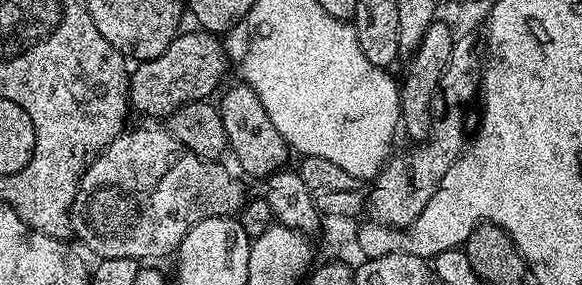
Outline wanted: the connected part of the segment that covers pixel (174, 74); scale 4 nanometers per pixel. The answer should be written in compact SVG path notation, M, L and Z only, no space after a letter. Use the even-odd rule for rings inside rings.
M192 28L189 34L181 32L162 56L141 62L131 71L128 83L131 109L164 120L182 106L211 99L211 94L221 89L220 81L228 62L229 55L225 54L223 41L217 35L199 28Z

